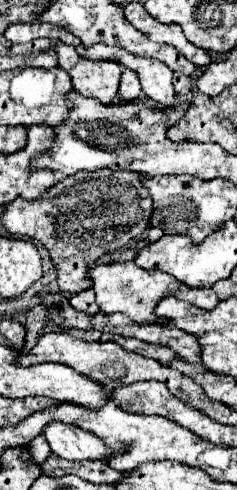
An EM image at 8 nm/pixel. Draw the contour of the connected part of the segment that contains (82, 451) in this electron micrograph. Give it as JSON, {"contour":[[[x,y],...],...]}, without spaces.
{"contour":[[[48,424],[42,436],[50,444],[50,450],[66,460],[106,460],[110,456],[110,450],[92,432],[80,432],[80,428],[70,428],[70,424]]]}

